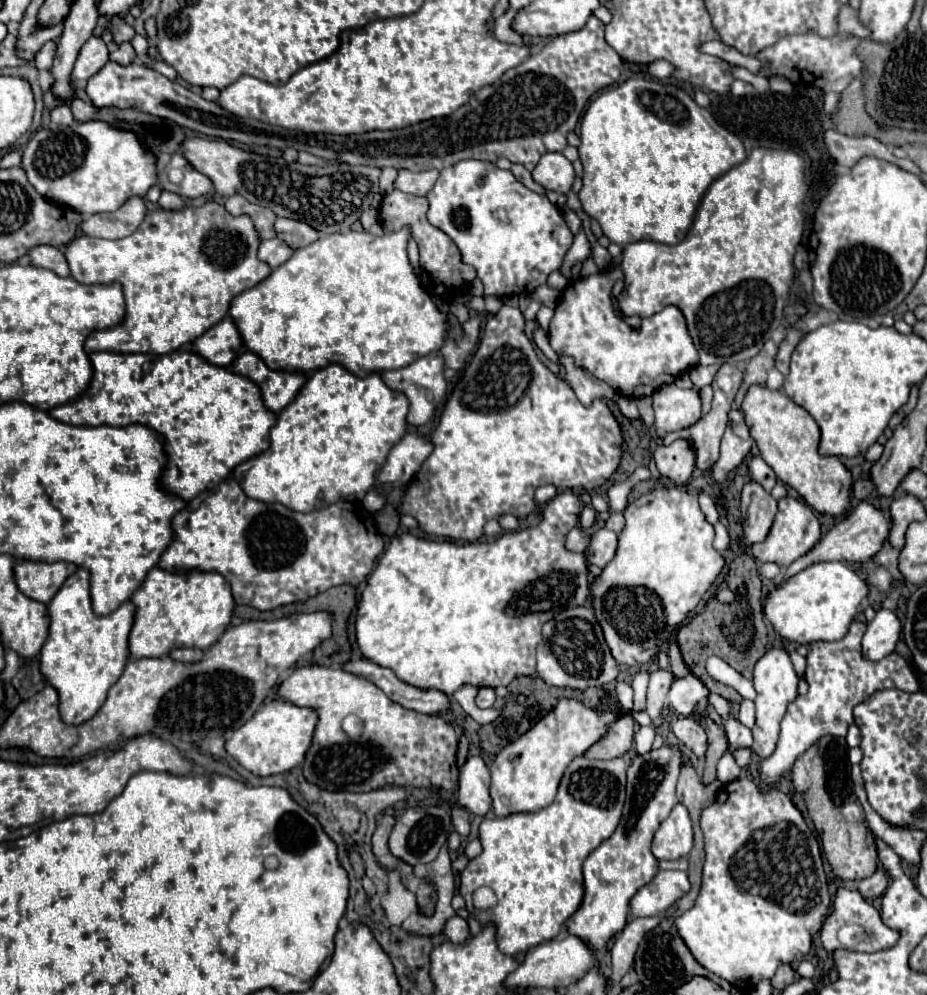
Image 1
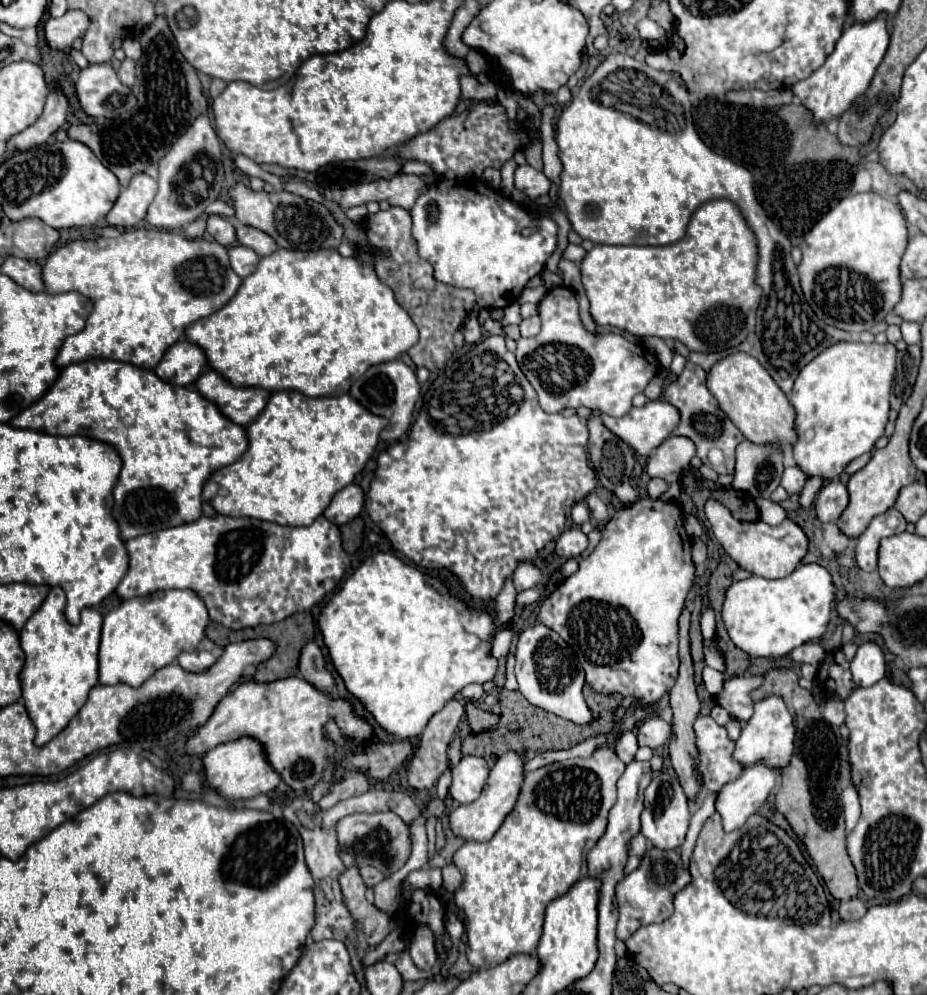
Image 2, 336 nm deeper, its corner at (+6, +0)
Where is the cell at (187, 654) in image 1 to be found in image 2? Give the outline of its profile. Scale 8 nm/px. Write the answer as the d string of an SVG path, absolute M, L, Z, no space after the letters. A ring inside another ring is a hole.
M182 652L178 656L178 664L188 672L202 672L208 666L212 666L214 662L216 662L216 658L210 652Z

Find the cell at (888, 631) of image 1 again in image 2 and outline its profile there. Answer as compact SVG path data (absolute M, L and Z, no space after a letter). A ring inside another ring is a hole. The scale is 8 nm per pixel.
M874 640L860 644L856 656L852 658L850 672L858 686L872 686L882 680L886 676L886 660L882 648Z

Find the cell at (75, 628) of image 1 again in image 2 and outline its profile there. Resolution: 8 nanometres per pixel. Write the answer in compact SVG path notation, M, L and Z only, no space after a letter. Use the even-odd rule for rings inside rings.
M54 586L44 604L30 616L20 630L20 644L26 654L26 664L20 674L22 698L36 726L36 746L50 742L88 700L88 692L98 684L98 646L102 632L102 614L94 608L82 610L82 622L72 626L66 616L66 594Z

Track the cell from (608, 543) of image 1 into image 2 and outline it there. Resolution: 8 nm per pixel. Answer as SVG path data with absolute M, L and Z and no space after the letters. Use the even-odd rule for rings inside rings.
M570 526L562 532L562 536L556 542L556 554L562 558L578 558L588 548L588 536L578 528Z

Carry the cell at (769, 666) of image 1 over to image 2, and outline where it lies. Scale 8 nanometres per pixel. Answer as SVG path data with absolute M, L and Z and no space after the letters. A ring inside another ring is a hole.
M770 694L770 696L758 700L754 704L754 714L748 720L748 724L744 726L740 738L736 740L734 758L742 766L750 766L754 762L764 762L768 766L784 768L790 762L790 756L792 756L792 748L794 748L792 742L794 742L792 716L790 716L784 700L780 696L776 696L776 694Z

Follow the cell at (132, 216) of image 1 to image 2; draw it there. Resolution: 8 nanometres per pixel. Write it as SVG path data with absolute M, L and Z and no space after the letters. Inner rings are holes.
M136 174L130 184L120 192L114 208L108 212L106 222L114 228L138 226L148 212L152 198L156 196L158 184L148 174Z

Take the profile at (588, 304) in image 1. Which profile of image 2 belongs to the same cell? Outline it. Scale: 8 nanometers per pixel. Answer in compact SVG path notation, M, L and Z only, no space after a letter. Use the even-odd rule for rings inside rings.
M568 286L552 288L540 302L542 330L534 338L520 338L516 360L536 388L540 406L546 412L560 412L562 408L600 408L608 416L624 416L632 408L632 398L644 392L648 382L658 374L660 362L654 356L650 364L646 350L622 334L606 332L592 334L580 320L580 306L576 294Z

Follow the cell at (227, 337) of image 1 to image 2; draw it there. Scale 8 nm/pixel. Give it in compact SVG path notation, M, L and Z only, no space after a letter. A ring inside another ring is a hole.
M178 340L156 366L156 374L170 384L190 386L208 364L204 350L188 340Z

